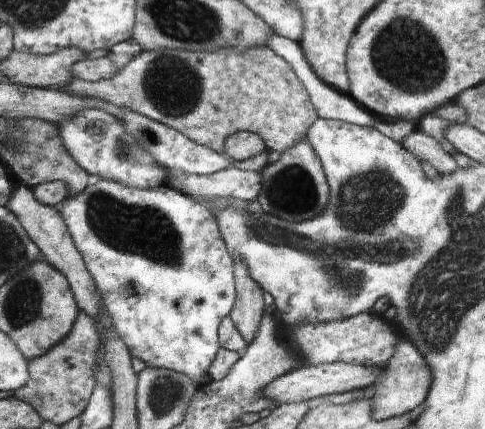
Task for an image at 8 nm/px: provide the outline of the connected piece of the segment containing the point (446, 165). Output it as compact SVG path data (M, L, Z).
M418 129L405 137L401 144L419 160L429 162L440 176L451 175L458 170L458 165L452 156L447 154L445 148Z

